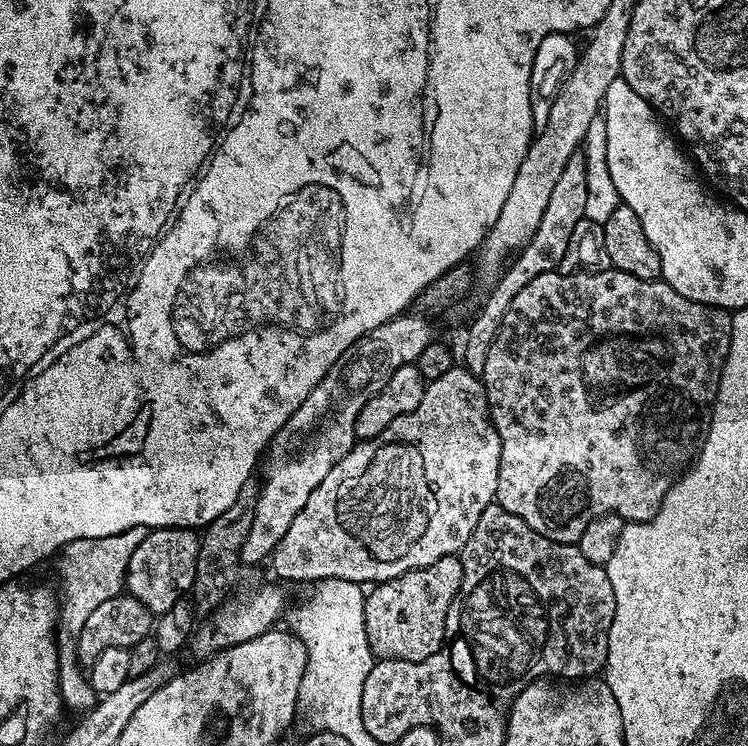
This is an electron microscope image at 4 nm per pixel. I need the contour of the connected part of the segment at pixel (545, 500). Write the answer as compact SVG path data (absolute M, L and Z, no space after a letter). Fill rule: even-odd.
M558 270L538 274L538 278L522 286L514 302L510 302L510 310L506 310L498 334L490 346L490 354L486 354L486 366L482 373L488 416L495 424L500 439L495 503L510 510L510 514L518 514L530 530L538 530L538 534L563 544L579 544L582 530L586 530L586 526L602 514L618 514L624 521L634 524L654 518L672 485L700 455L700 448L708 436L708 424L712 421L712 406L716 403L716 391L730 350L731 337L732 316L729 309L690 302L690 298L682 298L678 290L660 278L643 280L634 278L634 274L615 270L575 272L569 276Z

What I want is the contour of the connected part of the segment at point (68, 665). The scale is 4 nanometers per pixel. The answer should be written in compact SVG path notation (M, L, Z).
M134 526L130 530L122 530L122 534L114 534L110 538L90 538L75 540L61 549L58 562L58 621L57 648L59 650L59 688L61 703L77 708L80 714L87 714L96 706L97 694L92 688L87 675L83 671L72 672L74 665L74 649L78 634L82 634L82 626L86 618L101 602L121 595L125 591L124 578L130 566L130 557L134 550L142 546L142 538L146 538L149 529Z

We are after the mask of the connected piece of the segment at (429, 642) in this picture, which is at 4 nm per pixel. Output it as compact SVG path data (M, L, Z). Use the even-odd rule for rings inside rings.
M459 555L438 558L438 562L416 570L416 574L420 574L420 580L418 580L418 596L414 594L414 598L418 598L418 606L414 606L414 610L418 610L418 614L416 614L418 618L386 618L386 628L382 628L386 632L366 632L368 645L376 660L422 662L426 658L430 658L430 654L434 654L444 645L446 614L450 610L450 606L462 586L462 562L460 561Z

